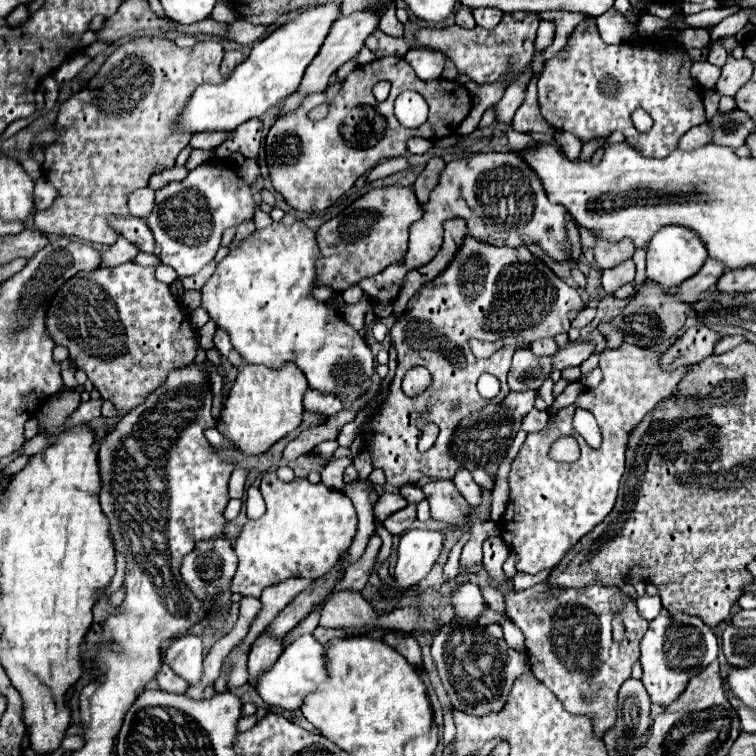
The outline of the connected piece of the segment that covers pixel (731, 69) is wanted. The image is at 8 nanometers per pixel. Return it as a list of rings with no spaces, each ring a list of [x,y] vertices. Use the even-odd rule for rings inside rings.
[[[728,56],[728,64],[722,68],[722,76],[716,82],[716,94],[720,96],[736,96],[736,92],[750,80],[752,62],[746,58],[734,60]]]

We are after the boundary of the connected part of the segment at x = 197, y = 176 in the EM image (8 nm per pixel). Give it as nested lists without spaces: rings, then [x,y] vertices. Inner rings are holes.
[[[200,164],[186,180],[172,182],[156,192],[156,206],[146,218],[156,244],[160,248],[160,262],[174,268],[178,278],[198,274],[218,252],[220,236],[228,226],[254,216],[254,200],[250,186],[240,180],[236,168],[230,164]]]

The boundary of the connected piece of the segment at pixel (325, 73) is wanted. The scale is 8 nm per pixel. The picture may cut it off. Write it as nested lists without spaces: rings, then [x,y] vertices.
[[[370,10],[354,12],[354,14],[350,14],[350,16],[340,16],[340,18],[332,24],[332,30],[330,30],[330,34],[326,36],[326,40],[324,40],[320,52],[316,54],[316,58],[312,60],[312,64],[306,68],[298,90],[296,90],[292,96],[288,96],[288,98],[284,100],[284,104],[282,104],[280,112],[278,112],[278,116],[286,116],[286,112],[292,112],[292,110],[300,108],[300,104],[304,102],[306,96],[310,96],[310,94],[314,94],[314,92],[324,92],[326,86],[328,86],[330,76],[332,76],[342,64],[346,64],[348,60],[352,60],[352,58],[362,50],[366,38],[368,38],[376,28],[378,28],[378,16],[376,16],[374,12],[370,12]]]

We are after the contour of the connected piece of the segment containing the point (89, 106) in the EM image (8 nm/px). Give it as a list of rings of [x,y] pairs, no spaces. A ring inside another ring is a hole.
[[[134,38],[130,40],[126,46],[124,46],[124,54],[118,50],[114,54],[108,56],[108,60],[102,64],[102,68],[90,78],[90,82],[86,84],[86,88],[82,88],[78,94],[76,94],[76,100],[66,100],[62,106],[60,106],[60,112],[58,112],[58,120],[56,124],[60,124],[60,128],[64,128],[64,132],[60,132],[60,140],[54,140],[52,144],[48,144],[48,148],[44,148],[44,164],[42,164],[42,172],[44,172],[44,178],[48,182],[54,184],[54,188],[58,190],[58,198],[54,200],[54,204],[46,210],[38,210],[34,214],[34,224],[38,226],[40,232],[44,234],[58,234],[58,236],[74,236],[86,244],[106,244],[106,246],[112,246],[116,240],[118,240],[118,232],[114,232],[114,228],[110,228],[108,224],[108,218],[112,216],[130,216],[128,212],[128,196],[138,190],[138,188],[144,188],[148,186],[150,182],[150,176],[156,174],[158,166],[164,168],[172,168],[174,162],[176,162],[176,156],[188,146],[190,142],[190,136],[188,132],[176,132],[176,128],[172,128],[172,124],[176,124],[176,116],[180,116],[180,108],[184,108],[184,104],[188,104],[188,96],[192,96],[192,92],[200,86],[200,84],[222,84],[224,78],[220,74],[220,60],[224,56],[224,50],[218,42],[214,40],[204,40],[204,42],[198,42],[196,46],[192,48],[180,48],[176,46],[174,42],[170,42],[168,38]]]

